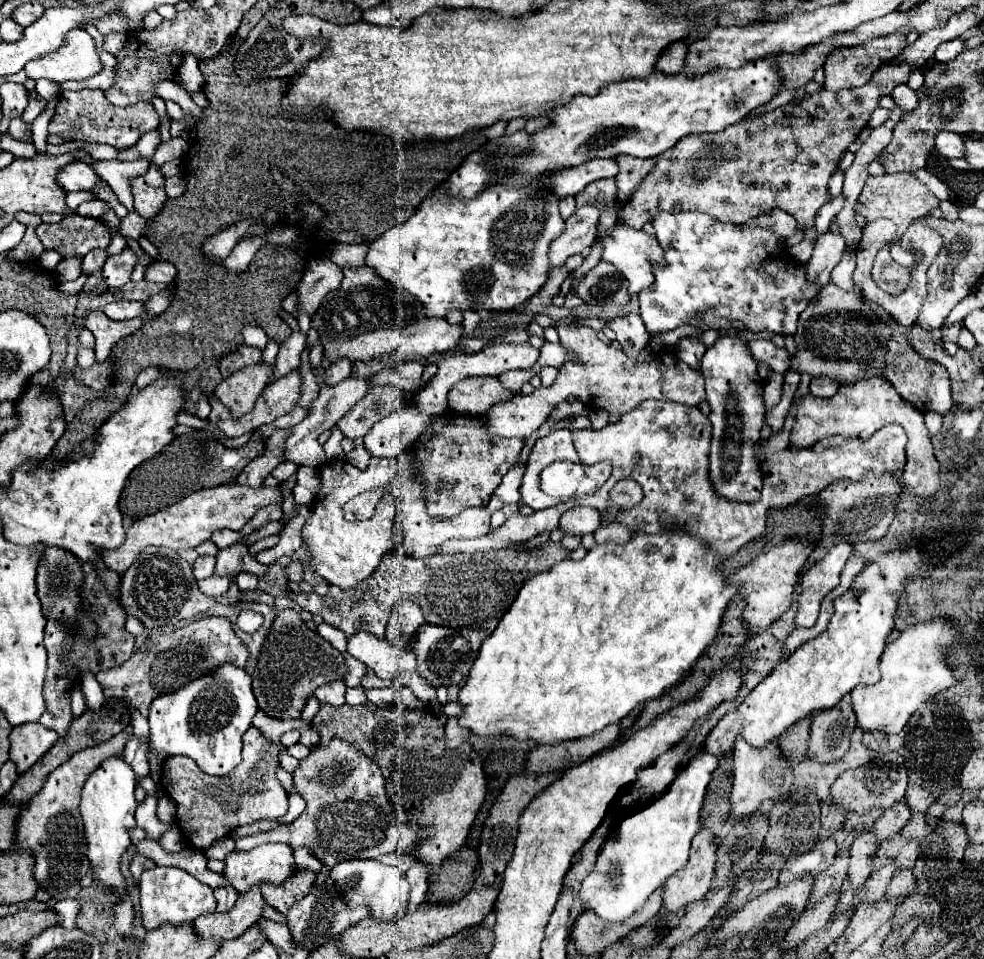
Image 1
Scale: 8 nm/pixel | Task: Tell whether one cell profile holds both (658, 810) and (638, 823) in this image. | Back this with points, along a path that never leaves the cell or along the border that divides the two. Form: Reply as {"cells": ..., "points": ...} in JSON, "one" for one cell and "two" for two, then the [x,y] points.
{"cells":"one","points":[[648,820]]}

